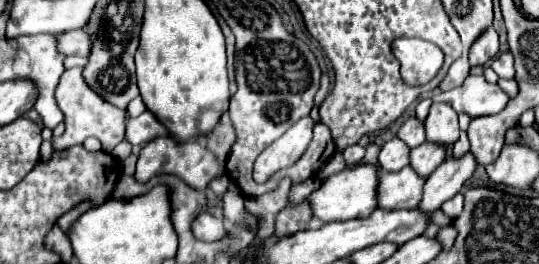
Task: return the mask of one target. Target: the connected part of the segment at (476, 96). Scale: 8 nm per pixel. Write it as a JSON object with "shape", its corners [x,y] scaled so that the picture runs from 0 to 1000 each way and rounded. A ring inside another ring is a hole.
{"shape":[[[868,288],[853,333],[831,348],[805,341],[798,371],[805,386],[831,386],[846,424],[865,424],[876,447],[920,432],[946,379],[924,318],[905,318],[898,288]]]}

